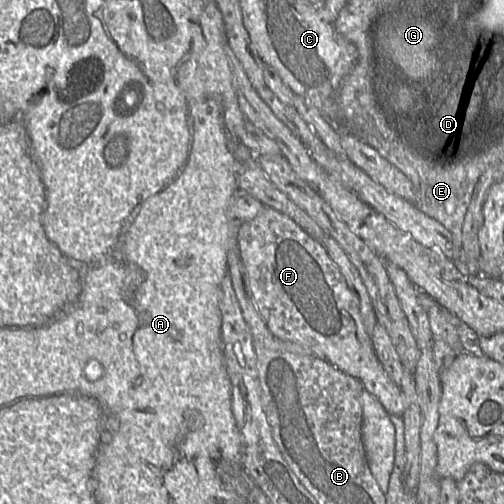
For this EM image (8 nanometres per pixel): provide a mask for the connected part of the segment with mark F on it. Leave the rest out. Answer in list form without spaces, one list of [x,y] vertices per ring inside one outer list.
[[[265,206],[255,218],[240,224],[238,252],[248,277],[253,300],[270,333],[276,339],[308,347],[314,356],[359,380],[363,388],[375,396],[390,415],[402,417],[406,407],[405,398],[399,386],[393,383],[380,363],[371,334],[360,313],[358,299],[323,244],[313,239],[288,216]]]

